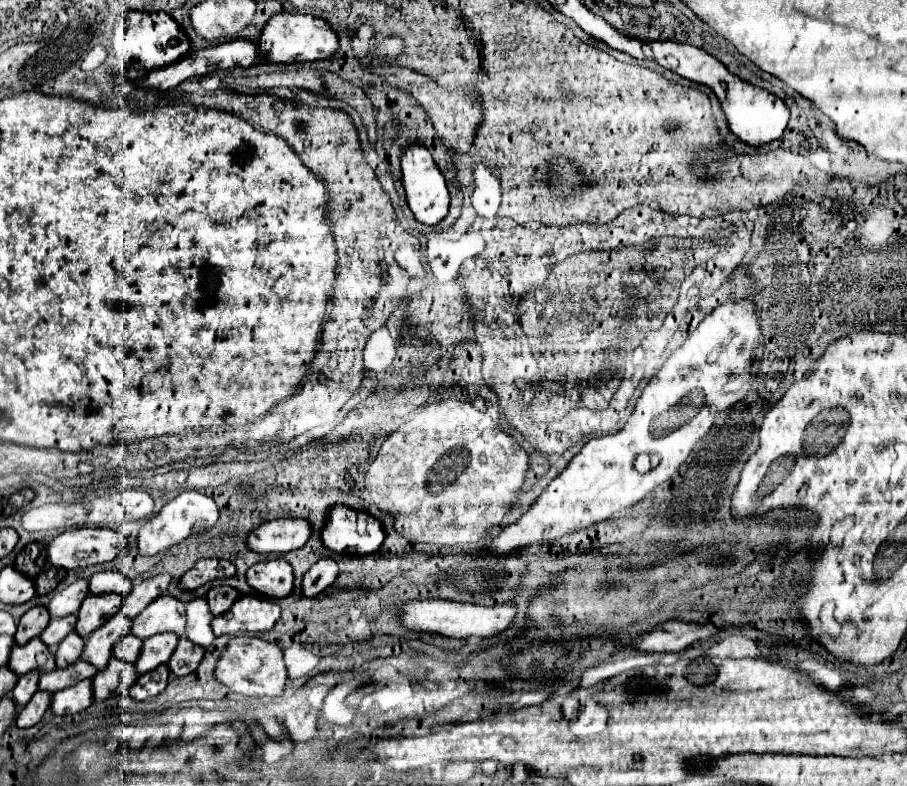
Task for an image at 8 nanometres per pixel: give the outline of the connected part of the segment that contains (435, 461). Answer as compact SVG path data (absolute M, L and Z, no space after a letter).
M450 398L418 408L414 412L414 420L406 422L386 438L376 460L368 468L366 486L372 502L382 514L392 516L394 530L406 540L438 546L474 544L480 542L492 528L500 526L512 504L516 504L516 494L524 482L526 468L528 456L510 434L500 430L470 402Z

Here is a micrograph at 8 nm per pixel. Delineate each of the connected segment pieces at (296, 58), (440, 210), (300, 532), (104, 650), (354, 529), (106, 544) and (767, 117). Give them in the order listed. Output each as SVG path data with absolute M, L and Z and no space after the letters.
M276 14L262 28L258 36L258 50L266 64L302 64L332 56L338 50L338 36L322 18L308 14Z
M424 146L406 148L402 156L402 182L406 190L406 202L418 222L432 226L432 224L438 224L448 214L450 194L446 190L446 180Z
M278 518L256 526L246 534L246 546L252 552L286 554L302 548L310 536L310 524L304 518Z
M122 612L112 616L112 620L108 620L104 626L94 630L86 638L82 660L96 666L98 670L104 670L112 656L112 648L114 648L116 640L120 638L120 634L126 634L130 630L130 626L132 626L132 622Z
M338 504L328 510L320 540L328 550L338 554L366 556L380 548L384 528L374 516Z
M74 528L50 538L44 548L52 566L76 570L114 560L126 542L118 532L106 528Z
M630 38L630 46L620 46L620 50L630 54L632 58L654 60L660 66L664 66L664 68L668 68L668 70L672 70L672 72L676 72L676 74L692 80L692 82L706 84L720 98L722 108L726 112L730 132L734 132L742 142L746 142L750 146L768 144L768 142L780 138L782 132L786 130L786 124L790 120L790 110L778 96L770 94L764 88L742 82L738 76L730 74L720 60L716 60L714 56L710 56L708 52L704 52L696 46L680 44L680 42L650 42L648 44L644 40Z

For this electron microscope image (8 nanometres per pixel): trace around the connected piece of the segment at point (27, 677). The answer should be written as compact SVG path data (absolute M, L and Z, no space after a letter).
M28 672L28 674L24 674L24 676L20 676L18 678L18 684L14 686L14 690L12 690L12 700L18 704L18 706L26 706L28 704L28 700L36 694L36 690L38 690L38 672Z

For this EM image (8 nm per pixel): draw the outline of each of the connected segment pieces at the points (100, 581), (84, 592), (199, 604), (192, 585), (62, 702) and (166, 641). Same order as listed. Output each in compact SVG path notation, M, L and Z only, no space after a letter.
M106 570L106 572L98 572L90 578L90 594L98 596L98 594L120 594L126 596L130 592L132 584L130 580L114 570Z
M76 580L58 594L54 594L54 598L48 604L48 612L52 618L76 614L86 596L88 596L88 580Z
M196 598L190 600L186 604L186 616L188 616L188 624L186 624L186 632L184 638L188 638L190 642L202 646L202 648L210 648L212 642L216 640L210 622L212 622L212 612L208 608L206 598Z
M198 568L188 570L188 572L180 578L180 582L178 582L178 588L184 590L184 592L188 592L188 590L196 590L198 586L200 586L200 570L198 570Z
M82 680L80 684L60 690L52 696L50 710L56 716L64 714L78 714L92 704L92 680Z
M172 632L144 640L140 656L134 664L136 672L144 674L144 672L150 672L152 668L158 668L160 664L166 664L176 648L176 642L178 642L178 636L172 636Z

